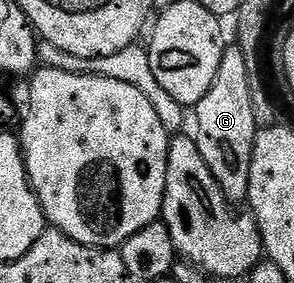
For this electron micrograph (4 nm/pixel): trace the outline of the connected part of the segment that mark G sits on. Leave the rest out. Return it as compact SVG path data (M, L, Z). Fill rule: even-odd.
M237 46L227 47L222 53L220 70L204 98L199 104L193 105L194 120L198 123L196 139L198 149L208 162L208 170L212 170L212 178L220 186L220 190L225 194L231 205L238 206L238 203L245 201L250 195L250 163L254 153L254 143L260 131L254 111L252 110L252 86L250 85L250 75L248 74L248 62L244 62L244 54Z

